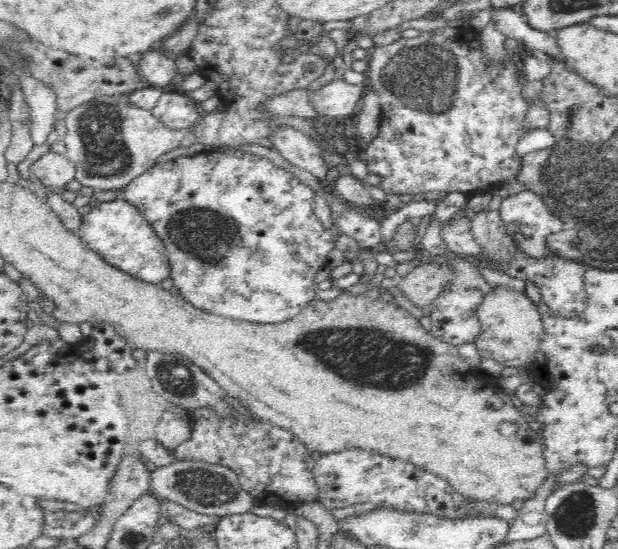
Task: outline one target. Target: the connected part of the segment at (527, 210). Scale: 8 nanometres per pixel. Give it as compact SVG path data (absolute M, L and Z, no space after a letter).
M528 189L504 198L499 213L521 251L530 258L546 258L548 254L551 254L552 252L546 246L547 236L550 233L560 232L569 223L562 216L554 215L542 197Z

